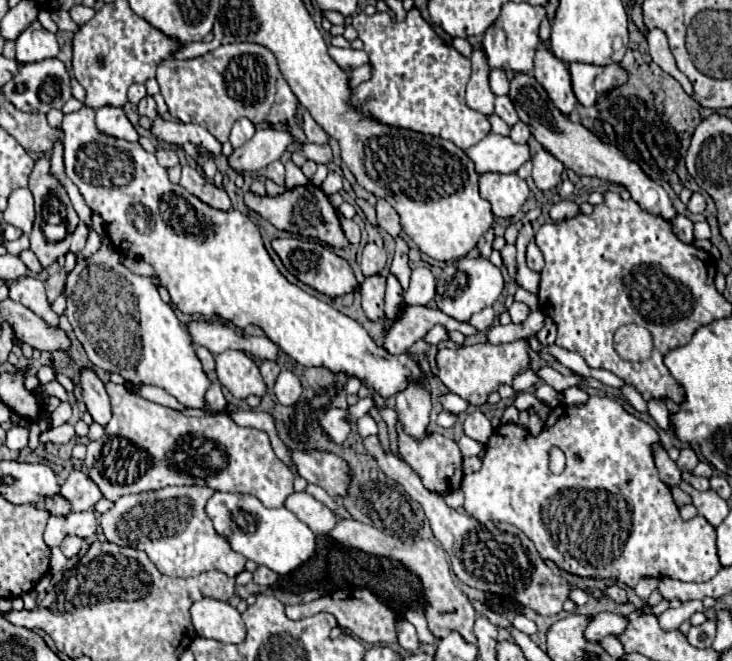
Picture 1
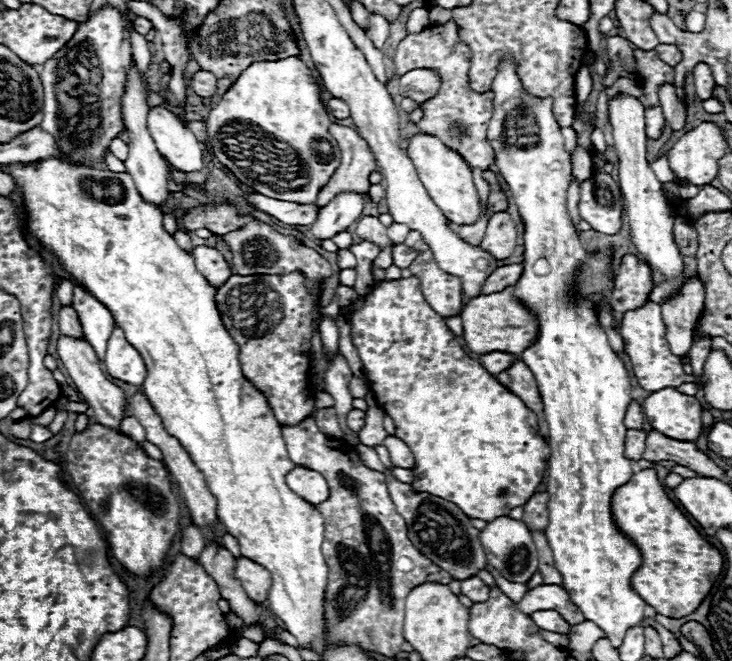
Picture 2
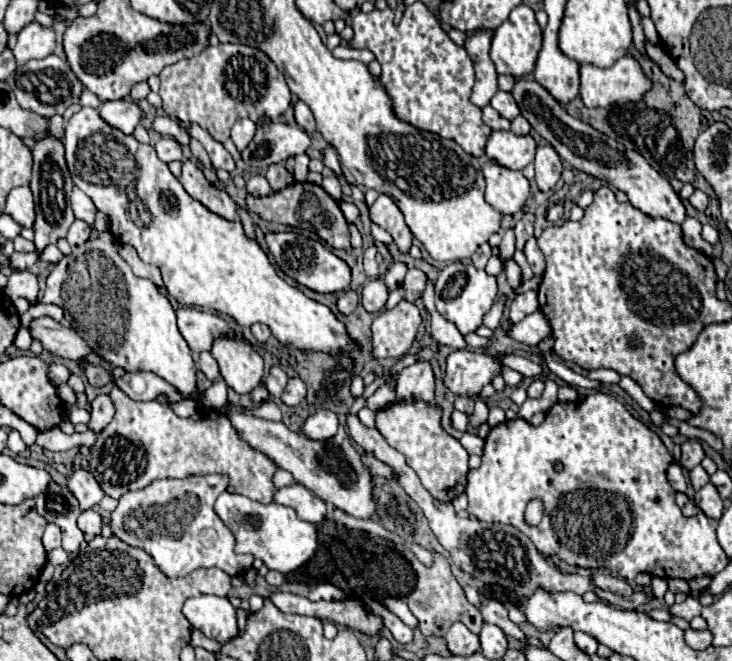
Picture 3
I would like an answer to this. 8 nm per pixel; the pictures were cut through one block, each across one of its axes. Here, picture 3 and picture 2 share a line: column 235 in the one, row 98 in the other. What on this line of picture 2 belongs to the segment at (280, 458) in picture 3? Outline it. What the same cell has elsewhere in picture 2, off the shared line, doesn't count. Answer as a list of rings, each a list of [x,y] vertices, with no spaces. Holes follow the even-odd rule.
[[[412,70],[412,76],[400,76],[400,94],[404,98],[412,98],[416,104],[434,96],[440,88],[440,78],[428,70]]]

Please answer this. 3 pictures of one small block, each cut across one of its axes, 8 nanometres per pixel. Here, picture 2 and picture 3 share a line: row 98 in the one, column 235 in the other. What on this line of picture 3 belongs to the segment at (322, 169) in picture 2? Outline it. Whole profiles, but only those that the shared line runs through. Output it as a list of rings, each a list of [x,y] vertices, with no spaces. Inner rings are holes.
[[[82,108],[70,120],[66,120],[64,148],[74,184],[94,202],[100,212],[108,216],[108,228],[114,238],[122,244],[132,244],[144,262],[158,266],[168,294],[174,296],[182,306],[216,310],[234,318],[240,326],[252,326],[256,322],[266,324],[280,344],[290,350],[326,352],[336,356],[358,348],[358,344],[350,340],[346,326],[328,306],[308,298],[304,292],[286,284],[276,274],[276,268],[270,264],[260,244],[244,234],[240,220],[224,220],[194,200],[172,176],[168,166],[156,156],[156,150],[150,144],[140,144],[134,136],[126,136],[124,132],[108,126],[100,118],[98,110]]]

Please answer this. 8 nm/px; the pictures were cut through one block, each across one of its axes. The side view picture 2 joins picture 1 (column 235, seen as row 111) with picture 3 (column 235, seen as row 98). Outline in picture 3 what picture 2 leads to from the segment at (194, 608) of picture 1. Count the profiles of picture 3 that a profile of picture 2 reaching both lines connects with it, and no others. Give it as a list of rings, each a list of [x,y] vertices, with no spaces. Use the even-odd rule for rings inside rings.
[[[200,594],[188,598],[182,612],[192,624],[192,628],[200,630],[212,640],[228,642],[238,636],[236,608],[228,602],[228,598]]]

